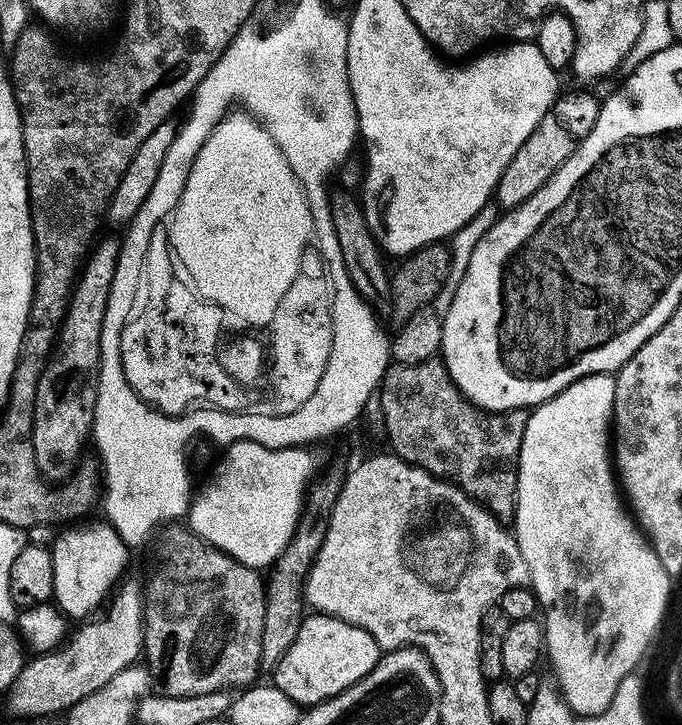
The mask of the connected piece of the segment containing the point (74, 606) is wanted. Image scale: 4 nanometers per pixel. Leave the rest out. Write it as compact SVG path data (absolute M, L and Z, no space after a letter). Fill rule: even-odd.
M88 522L69 527L65 536L64 533L57 535L50 549L54 562L54 603L68 618L91 617L111 597L118 581L125 575L124 567L127 566L130 555L128 545L122 542L122 538L113 530L111 524L84 523ZM96 607L98 608L95 610Z

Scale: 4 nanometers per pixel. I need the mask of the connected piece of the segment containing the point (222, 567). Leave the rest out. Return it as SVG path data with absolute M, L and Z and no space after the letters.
M172 526L163 533L164 541L160 544L160 552L164 555L165 564L156 572L156 577L146 584L146 611L144 613L144 647L152 652L172 652L168 656L168 665L164 668L163 691L169 696L198 696L211 692L223 692L232 690L237 684L237 689L244 690L257 683L256 675L261 675L260 655L262 654L262 626L264 625L264 605L266 603L266 584L261 573L255 568L248 568L239 564L237 560L231 560L225 552L219 552L211 548L203 540L198 540L187 527Z

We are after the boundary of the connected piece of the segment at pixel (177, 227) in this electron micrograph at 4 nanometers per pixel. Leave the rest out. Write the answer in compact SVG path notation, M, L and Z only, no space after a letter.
M229 111L228 115L218 122L218 126L214 126L214 130L206 138L198 158L194 158L194 166L186 178L186 186L182 190L182 198L178 198L176 209L166 224L168 228L168 247L177 258L177 261L186 266L187 273L191 275L191 281L196 287L196 295L201 299L211 297L213 301L224 304L232 314L239 315L244 326L253 324L254 327L260 328L263 324L271 325L275 321L278 302L282 302L291 293L292 286L300 275L302 254L309 251L310 241L314 236L312 211L308 209L308 200L304 197L304 191L294 174L294 170L290 170L290 162L286 162L282 150L278 150L274 138L270 138L268 129L247 111L236 111Z

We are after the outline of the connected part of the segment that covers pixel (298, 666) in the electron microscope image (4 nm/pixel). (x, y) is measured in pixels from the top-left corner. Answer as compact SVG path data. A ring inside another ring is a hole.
M308 614L300 622L294 646L276 667L274 685L299 706L321 704L370 674L381 655L378 642L366 630L333 616Z

